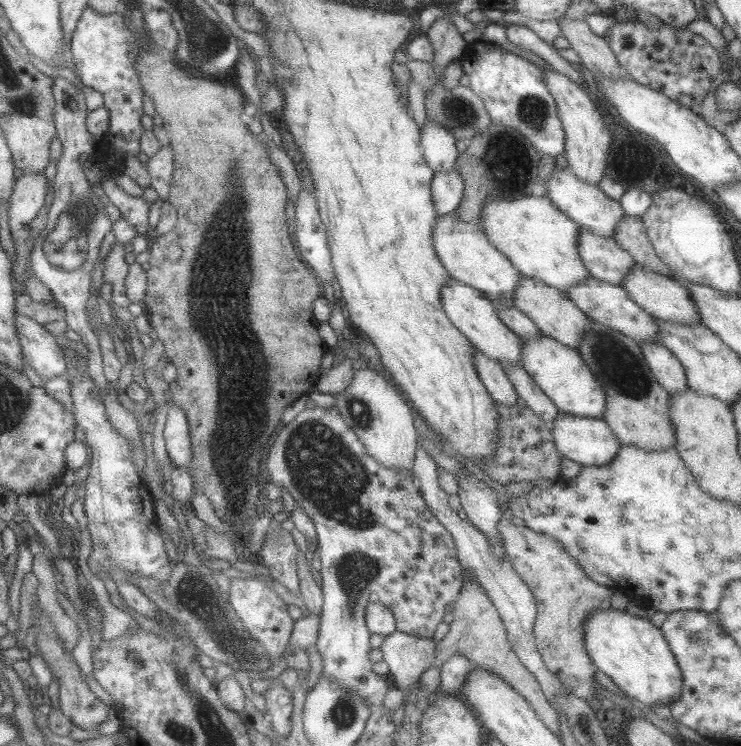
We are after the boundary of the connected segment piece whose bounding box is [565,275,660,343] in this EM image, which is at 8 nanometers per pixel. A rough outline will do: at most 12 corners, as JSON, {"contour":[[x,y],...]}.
{"contour":[[588,276],[566,290],[591,320],[659,342],[657,318],[623,286]]}

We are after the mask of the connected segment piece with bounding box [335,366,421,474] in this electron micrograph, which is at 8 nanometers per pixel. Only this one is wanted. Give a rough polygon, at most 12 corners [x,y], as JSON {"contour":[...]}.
{"contour":[[364,366],[336,406],[383,467],[415,474],[414,411]]}

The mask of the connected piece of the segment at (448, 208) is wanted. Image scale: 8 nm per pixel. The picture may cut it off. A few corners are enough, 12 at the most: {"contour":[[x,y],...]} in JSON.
{"contour":[[458,170],[438,172],[433,189],[440,216],[456,212],[465,184]]}

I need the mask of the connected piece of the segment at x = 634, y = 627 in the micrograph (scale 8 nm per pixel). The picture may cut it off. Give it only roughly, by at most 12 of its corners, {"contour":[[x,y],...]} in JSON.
{"contour":[[613,608],[584,622],[594,665],[649,707],[682,692],[661,628]]}

